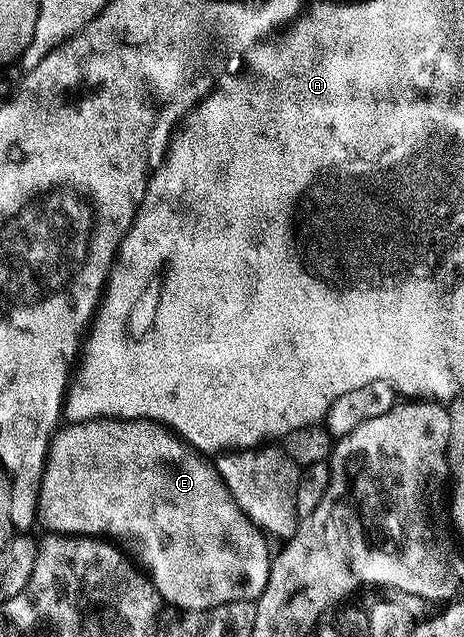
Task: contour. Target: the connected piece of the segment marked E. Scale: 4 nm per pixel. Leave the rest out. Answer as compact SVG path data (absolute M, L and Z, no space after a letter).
M95 418L91 422L72 422L64 425L52 437L47 448L47 460L43 463L43 479L39 485L39 517L38 521L43 522L43 526L47 532L54 532L57 534L69 534L72 536L106 536L111 540L120 540L119 538L128 538L131 541L130 553L133 555L134 561L149 575L151 582L157 588L157 592L162 596L163 601L169 606L174 606L177 610L211 610L215 606L221 604L229 604L230 602L249 602L254 603L261 596L261 592L265 592L265 584L269 580L269 572L271 571L271 559L273 557L273 550L267 547L264 531L260 530L250 518L247 513L235 503L235 497L231 495L231 489L228 488L226 481L221 477L218 469L214 465L210 466L208 459L195 450L169 426L163 425L162 422L150 422L148 418L125 418L116 420L113 418Z

